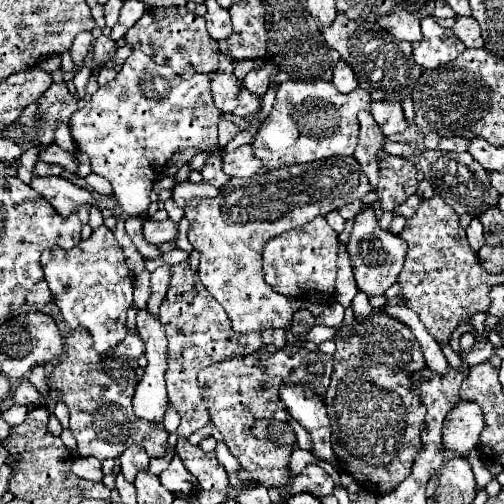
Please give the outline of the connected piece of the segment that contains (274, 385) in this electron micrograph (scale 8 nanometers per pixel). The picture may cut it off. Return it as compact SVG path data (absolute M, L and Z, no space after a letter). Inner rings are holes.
M286 345L284 349L276 353L252 353L246 357L230 359L214 363L198 373L198 383L202 387L202 397L208 401L208 411L212 423L218 427L218 431L224 435L224 441L230 449L230 453L240 461L238 479L242 485L262 485L266 489L282 489L288 485L292 471L290 471L290 455L294 447L278 447L270 439L256 439L250 431L256 423L256 419L274 419L288 423L290 415L286 413L284 403L280 401L278 389L282 383L302 383L306 387L312 387L316 395L324 397L326 389L330 385L330 371L332 371L332 355L326 353L312 353L304 347ZM312 361L324 361L326 373L322 377L312 377L306 367Z

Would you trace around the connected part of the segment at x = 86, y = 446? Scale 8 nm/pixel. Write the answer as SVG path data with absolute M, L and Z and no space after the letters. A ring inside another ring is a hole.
M74 329L64 341L64 349L66 355L60 357L60 365L50 375L48 387L58 391L58 399L68 407L70 431L78 441L78 453L82 457L104 461L120 457L132 443L136 443L142 445L150 457L162 457L168 431L162 425L136 419L132 411L132 395L138 383L138 357L144 353L140 335L128 333L126 341L108 351L108 355L98 355L88 331Z

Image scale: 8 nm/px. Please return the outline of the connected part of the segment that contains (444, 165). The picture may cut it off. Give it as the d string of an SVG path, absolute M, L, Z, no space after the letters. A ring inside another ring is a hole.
M422 151L418 155L418 169L424 173L424 177L432 183L434 193L440 195L458 215L472 215L480 217L490 207L498 205L500 195L490 185L488 173L482 171L480 163L474 161L470 153L448 153L448 151Z

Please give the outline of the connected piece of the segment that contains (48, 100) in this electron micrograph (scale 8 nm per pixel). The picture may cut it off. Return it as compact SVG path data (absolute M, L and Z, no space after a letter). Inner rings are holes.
M52 83L52 87L36 101L36 133L40 143L52 143L58 123L68 123L76 107L76 97L70 93L66 83Z

